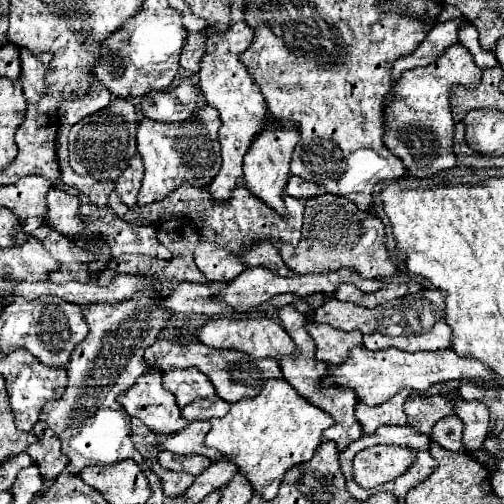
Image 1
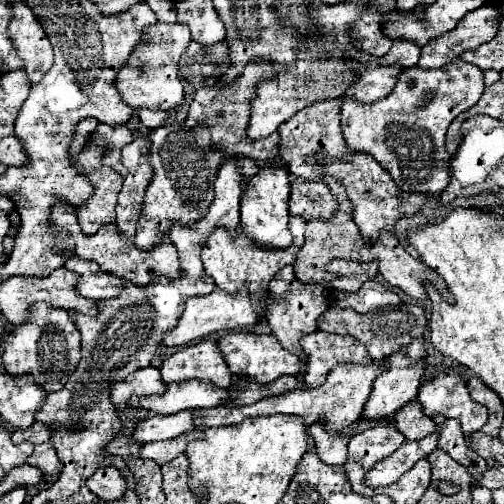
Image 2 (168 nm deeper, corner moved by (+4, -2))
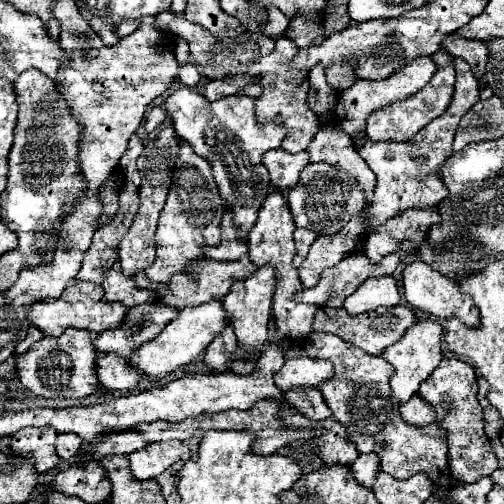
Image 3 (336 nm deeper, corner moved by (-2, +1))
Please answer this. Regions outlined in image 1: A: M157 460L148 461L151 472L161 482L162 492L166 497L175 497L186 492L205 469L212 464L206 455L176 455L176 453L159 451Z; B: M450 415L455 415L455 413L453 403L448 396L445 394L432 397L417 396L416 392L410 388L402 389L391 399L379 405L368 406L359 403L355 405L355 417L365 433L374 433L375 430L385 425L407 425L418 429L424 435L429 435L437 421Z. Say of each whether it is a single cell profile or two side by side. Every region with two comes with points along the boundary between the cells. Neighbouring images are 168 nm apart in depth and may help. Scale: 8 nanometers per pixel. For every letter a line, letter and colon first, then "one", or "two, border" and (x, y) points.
A: two, border (157, 462), (170, 471), (183, 471), (194, 477)
B: two, border (415, 394), (405, 402), (403, 407), (407, 424)

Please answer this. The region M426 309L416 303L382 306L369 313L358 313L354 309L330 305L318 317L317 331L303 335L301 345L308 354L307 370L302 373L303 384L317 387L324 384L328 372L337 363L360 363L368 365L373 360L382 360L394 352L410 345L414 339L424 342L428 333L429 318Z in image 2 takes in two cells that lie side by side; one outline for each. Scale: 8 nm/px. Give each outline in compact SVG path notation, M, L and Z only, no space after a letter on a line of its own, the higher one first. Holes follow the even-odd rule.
M400 302L398 305L382 306L369 313L358 313L354 309L332 304L318 317L317 330L337 335L352 335L363 343L372 360L382 360L407 347L414 339L424 342L429 327L426 311L422 305L416 303Z
M317 330L303 335L301 345L303 352L308 354L307 370L301 375L303 384L308 387L324 384L328 372L337 363L360 363L365 366L373 362L363 343L352 335Z

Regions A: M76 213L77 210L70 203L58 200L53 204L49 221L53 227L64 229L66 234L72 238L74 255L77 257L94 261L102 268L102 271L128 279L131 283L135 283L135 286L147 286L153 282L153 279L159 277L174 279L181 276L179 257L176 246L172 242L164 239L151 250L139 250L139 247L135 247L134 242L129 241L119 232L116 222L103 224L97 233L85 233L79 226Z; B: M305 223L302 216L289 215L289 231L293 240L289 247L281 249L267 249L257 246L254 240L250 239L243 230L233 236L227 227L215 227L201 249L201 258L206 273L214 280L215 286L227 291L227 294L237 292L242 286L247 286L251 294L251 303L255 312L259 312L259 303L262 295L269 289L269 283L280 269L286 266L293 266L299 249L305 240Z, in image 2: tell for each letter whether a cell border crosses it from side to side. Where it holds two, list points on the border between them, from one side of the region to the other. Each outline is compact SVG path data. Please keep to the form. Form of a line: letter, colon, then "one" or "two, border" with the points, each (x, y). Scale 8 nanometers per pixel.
A: one
B: one

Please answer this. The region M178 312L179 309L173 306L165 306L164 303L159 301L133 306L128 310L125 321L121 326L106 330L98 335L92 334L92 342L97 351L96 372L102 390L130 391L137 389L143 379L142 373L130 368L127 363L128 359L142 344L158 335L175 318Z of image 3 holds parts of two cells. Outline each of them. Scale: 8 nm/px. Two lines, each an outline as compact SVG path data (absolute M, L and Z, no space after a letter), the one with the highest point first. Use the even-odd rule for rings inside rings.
M159 301L133 306L133 308L128 310L125 321L121 326L106 330L98 335L92 334L92 342L94 343L94 347L96 347L97 353L113 352L125 358L125 361L128 361L136 349L158 335L175 318L178 312L179 309L173 306L165 306L164 303L160 303Z
M113 352L97 353L96 372L102 390L133 390L142 381L142 373L130 368L125 358Z

